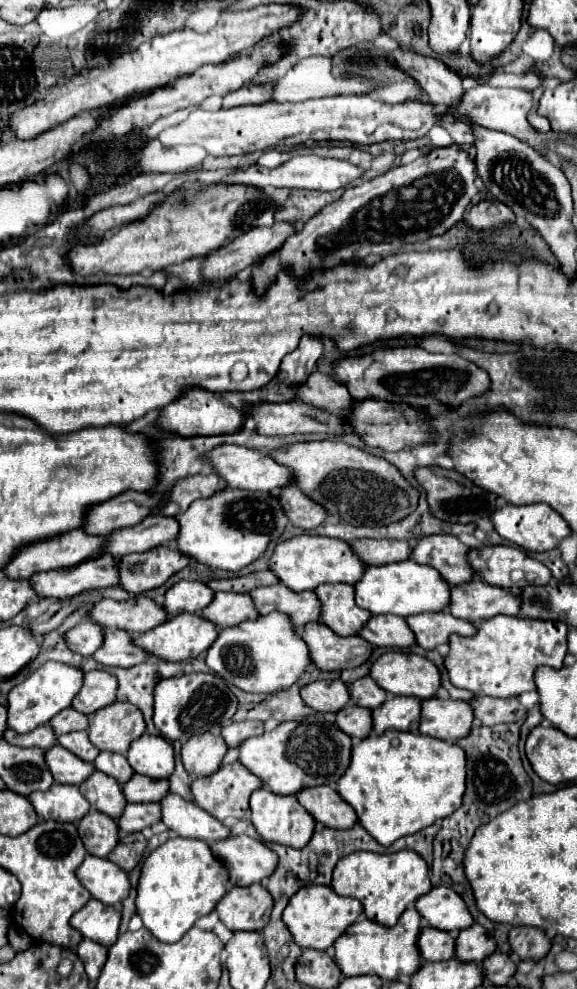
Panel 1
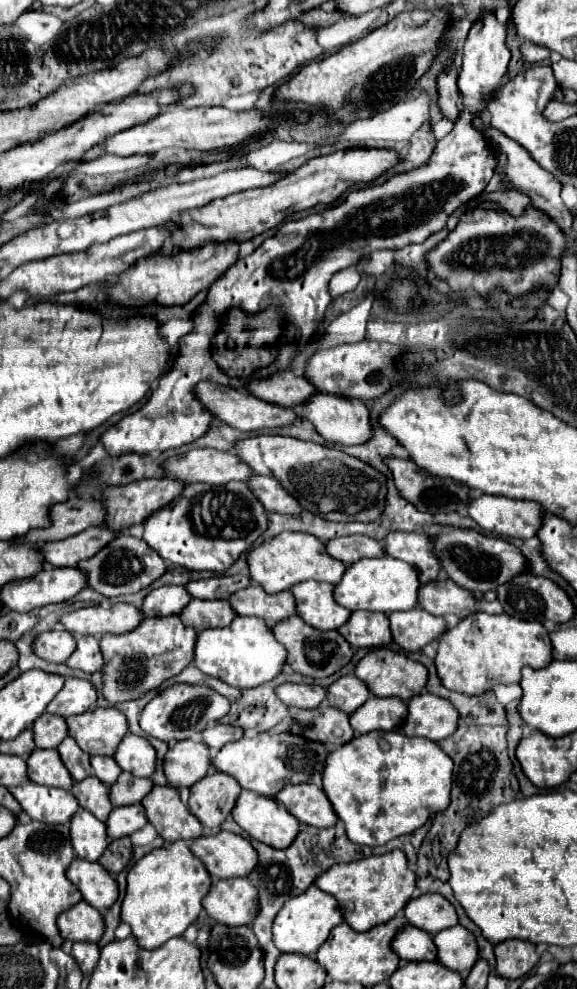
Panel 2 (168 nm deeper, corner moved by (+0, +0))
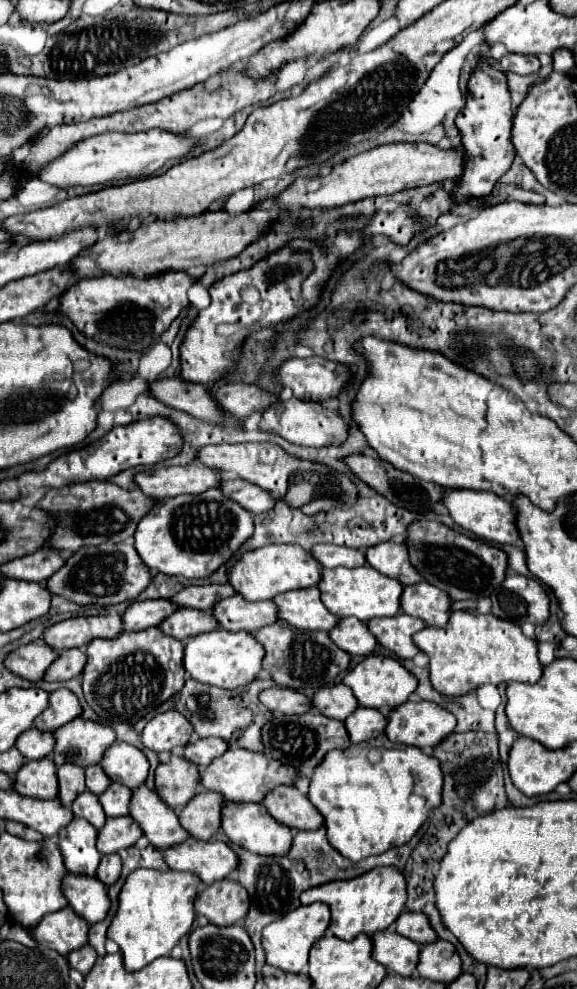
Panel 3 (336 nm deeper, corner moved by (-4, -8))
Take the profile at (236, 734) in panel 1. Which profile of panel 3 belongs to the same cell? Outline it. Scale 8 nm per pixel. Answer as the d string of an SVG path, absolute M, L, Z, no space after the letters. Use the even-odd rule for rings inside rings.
M206 737L206 739L196 739L196 741L188 743L184 747L182 757L188 759L190 763L198 763L200 771L204 771L204 767L208 767L208 763L212 759L216 759L218 755L222 755L226 749L228 749L228 745L222 739Z

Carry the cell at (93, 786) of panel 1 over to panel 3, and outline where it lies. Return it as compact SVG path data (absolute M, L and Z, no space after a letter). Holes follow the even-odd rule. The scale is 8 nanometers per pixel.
M84 791L74 799L72 813L74 813L74 817L86 819L96 829L100 829L104 825L104 821L106 821L106 815L104 815L104 811L102 811L102 807L98 803L98 797L92 795L90 791Z

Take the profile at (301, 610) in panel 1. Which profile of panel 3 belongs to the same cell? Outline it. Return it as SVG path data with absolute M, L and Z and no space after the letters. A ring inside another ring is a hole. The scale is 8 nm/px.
M232 595L230 599L222 599L216 603L212 611L218 627L226 631L250 631L256 633L260 627L272 625L278 617L276 605L270 601L250 603L240 595Z

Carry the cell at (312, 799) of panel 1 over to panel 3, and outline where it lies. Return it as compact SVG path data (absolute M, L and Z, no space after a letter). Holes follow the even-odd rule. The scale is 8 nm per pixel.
M292 785L276 787L276 791L270 791L266 795L262 805L266 807L268 815L290 829L314 831L322 825L322 815L308 801L308 797Z

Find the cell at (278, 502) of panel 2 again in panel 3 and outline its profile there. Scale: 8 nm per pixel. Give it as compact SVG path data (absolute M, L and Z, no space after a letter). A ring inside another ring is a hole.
M224 477L220 483L220 489L224 491L224 495L236 499L236 503L240 503L250 513L266 513L274 507L272 505L274 497L268 491L264 491L248 481L242 481L242 479Z

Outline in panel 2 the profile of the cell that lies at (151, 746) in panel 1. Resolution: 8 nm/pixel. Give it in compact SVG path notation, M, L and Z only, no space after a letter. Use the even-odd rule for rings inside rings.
M128 733L114 755L122 771L130 771L136 777L152 777L156 771L156 749L148 739Z

